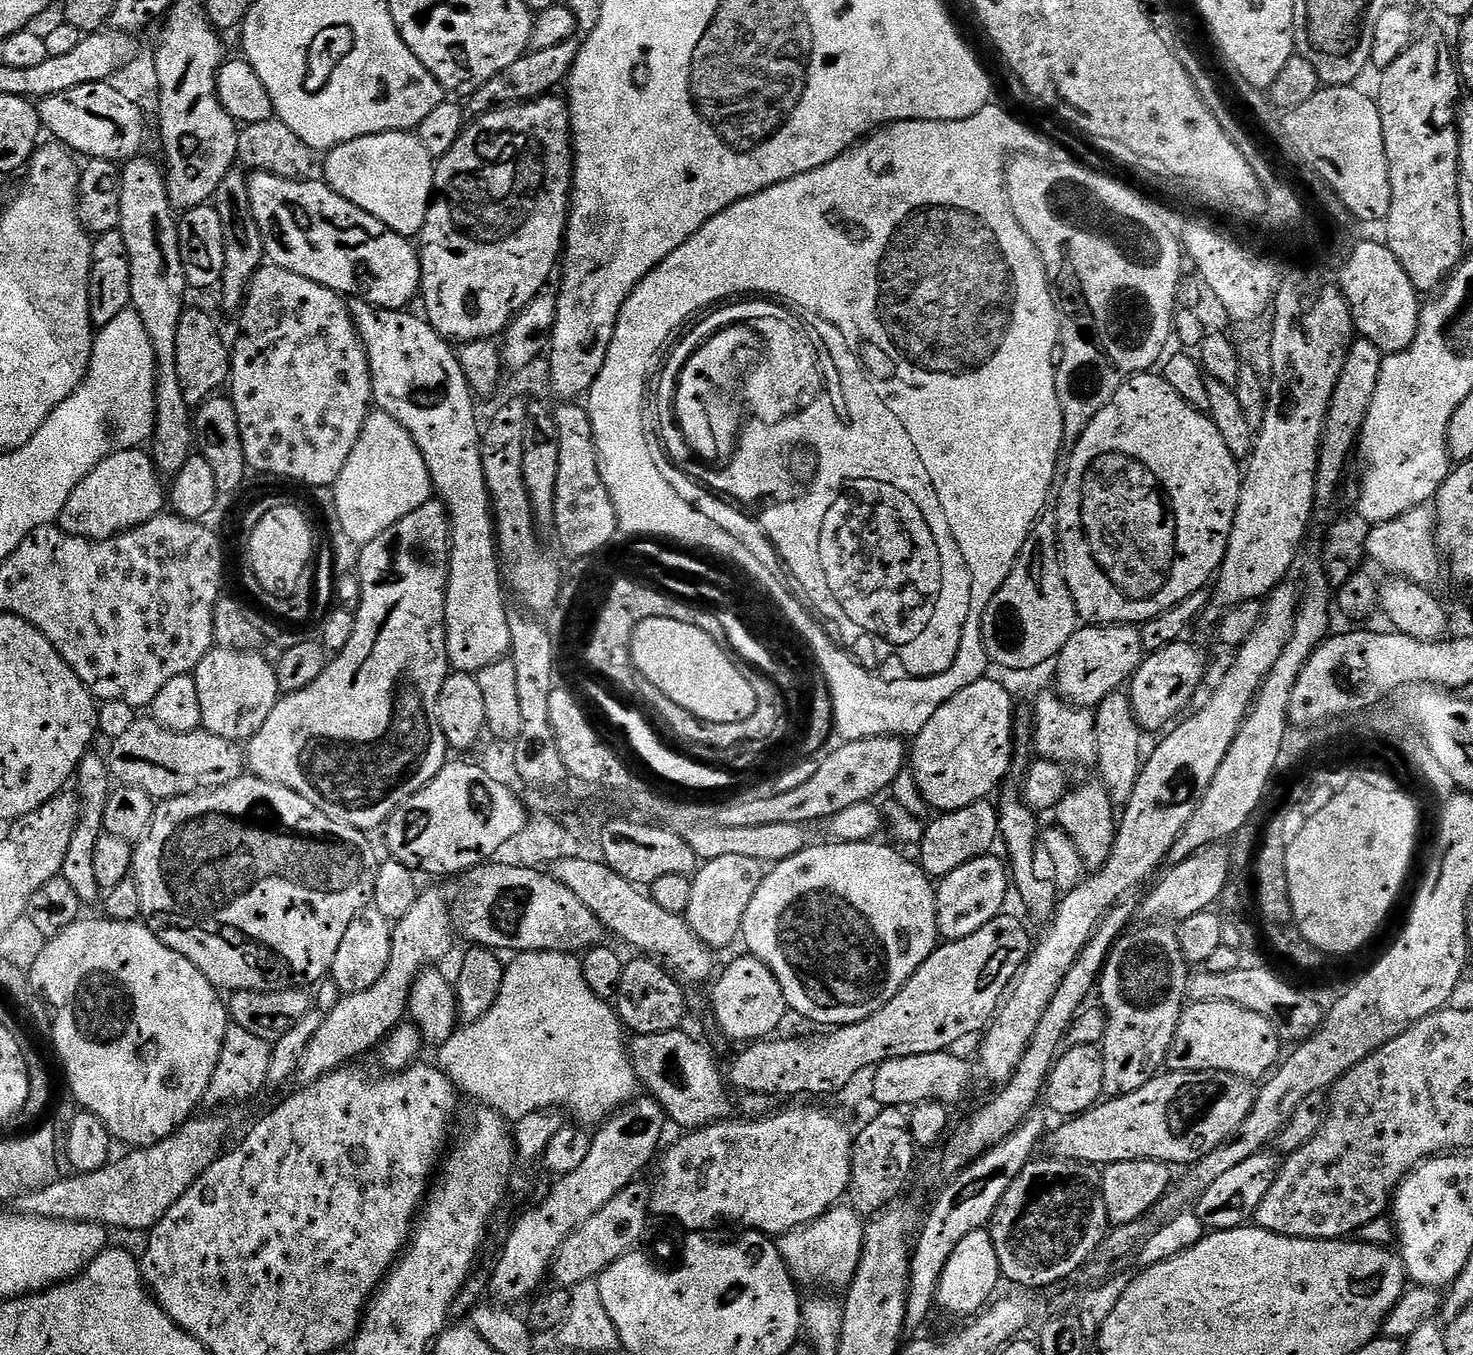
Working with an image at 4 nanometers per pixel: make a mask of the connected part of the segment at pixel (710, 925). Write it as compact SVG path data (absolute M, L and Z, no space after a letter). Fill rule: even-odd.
M722 854L722 858L703 861L691 877L690 906L686 913L694 934L698 934L698 938L713 950L721 950L735 940L737 943L746 909L750 907L754 894L758 894L758 886L765 875L765 865L754 858L746 858L746 854Z

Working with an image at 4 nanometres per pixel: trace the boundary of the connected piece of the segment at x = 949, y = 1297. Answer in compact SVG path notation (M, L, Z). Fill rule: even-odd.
M979 1228L966 1234L966 1238L962 1238L962 1242L958 1242L958 1246L954 1246L954 1254L950 1254L940 1275L940 1285L936 1291L936 1304L939 1311L941 1308L942 1311L949 1312L952 1316L972 1318L997 1295L995 1292L999 1284L1002 1284L1000 1263L998 1254L994 1250L991 1231Z

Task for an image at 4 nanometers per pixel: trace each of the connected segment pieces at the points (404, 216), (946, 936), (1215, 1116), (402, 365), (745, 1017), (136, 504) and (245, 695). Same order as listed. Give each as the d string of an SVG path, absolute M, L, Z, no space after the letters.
M383 132L348 142L333 148L323 157L322 172L323 168L323 179L329 188L333 188L338 196L346 198L354 206L366 210L366 214L378 218L378 222L382 222L392 232L405 238L416 238L424 231L428 210L434 199L436 164L419 135L412 132Z
M996 854L979 856L966 862L966 866L958 866L958 870L939 881L936 888L936 920L940 923L939 935L945 941L965 940L1005 911L1010 868L1001 860Z
M1165 1071L1155 1076L1146 1086L1125 1096L1105 1099L1087 1112L1069 1119L1061 1128L1047 1133L1046 1145L1053 1157L1062 1160L1081 1160L1087 1164L1107 1166L1114 1162L1131 1160L1157 1160L1170 1162L1196 1162L1215 1147L1222 1146L1236 1135L1246 1122L1256 1102L1258 1088L1251 1080L1229 1072L1173 1072Z
M356 300L350 311L364 349L368 351L375 407L394 417L414 438L432 475L433 489L448 509L448 519L452 522L452 557L446 598L448 662L457 672L475 674L505 659L511 653L512 639L508 625L509 609L504 608L504 592L500 589L502 560L498 555L498 541L494 535L494 508L490 503L488 483L484 477L482 428L476 425L476 404L472 401L474 389L468 385L453 345L439 336L427 319L420 317L419 320L411 316L408 310L389 312L373 308L364 300Z
M743 954L724 973L719 973L718 979L711 985L712 988L712 1012L716 1015L716 1024L732 1040L744 1040L751 1042L763 1040L774 1034L774 1026L782 1026L786 1017L782 1014L782 1006L788 1006L786 998L782 992L782 986L778 978L767 968L761 960L756 959L751 954Z
M124 450L128 452L116 452L104 457L100 465L95 468L91 474L84 479L82 483L70 494L70 498L66 502L66 523L62 526L70 526L71 528L78 528L80 532L90 532L90 534L98 534L98 542L100 541L100 534L111 534L112 530L119 530L122 524L129 524L134 528L134 522L145 524L147 520L153 520L154 517L161 515L162 508L160 508L160 488L156 485L156 476L158 477L157 469L153 465L153 458L151 455L145 454L140 450Z
M216 646L204 655L194 673L198 706L202 706L200 722L203 731L223 740L247 742L262 730L282 693L273 661L258 653L256 650L239 652L227 646Z

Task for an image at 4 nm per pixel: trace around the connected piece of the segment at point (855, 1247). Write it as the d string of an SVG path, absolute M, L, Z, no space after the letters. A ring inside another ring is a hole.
M837 1206L829 1210L825 1216L820 1216L814 1222L804 1224L793 1232L783 1233L779 1237L778 1247L782 1258L788 1263L788 1270L801 1285L804 1284L844 1284L851 1285L852 1279L860 1265L860 1255L864 1253L864 1238L866 1235L866 1224L861 1213L855 1207Z

